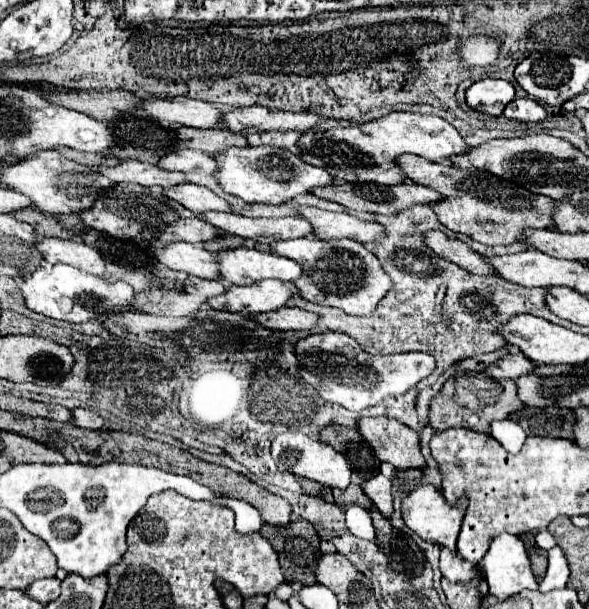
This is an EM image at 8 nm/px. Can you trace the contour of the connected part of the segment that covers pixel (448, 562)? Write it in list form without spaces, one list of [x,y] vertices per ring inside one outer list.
[[[442,548],[442,554],[440,554],[440,570],[442,570],[442,576],[448,578],[450,582],[470,582],[476,576],[480,576],[478,566],[466,562],[464,558],[460,558],[458,554],[452,554],[446,548]]]

